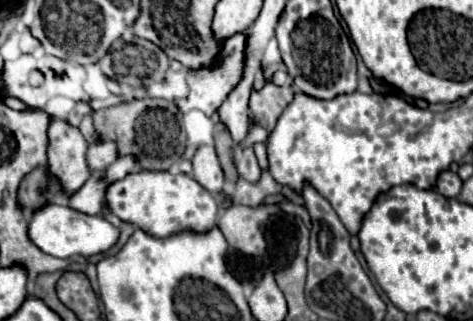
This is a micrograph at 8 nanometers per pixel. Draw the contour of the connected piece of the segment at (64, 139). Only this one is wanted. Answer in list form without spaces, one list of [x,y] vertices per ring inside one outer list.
[[[51,116],[47,138],[51,172],[55,172],[55,176],[59,176],[63,184],[67,184],[67,192],[75,192],[75,188],[81,188],[83,182],[89,178],[89,168],[85,162],[87,142],[83,134],[69,122]]]

